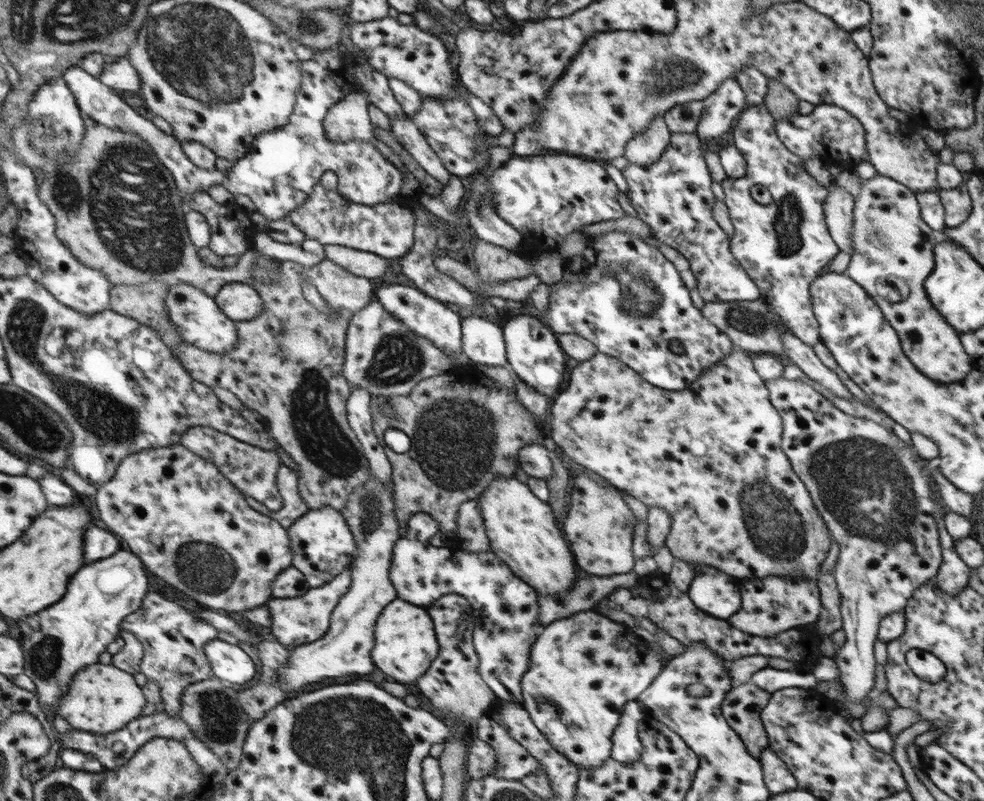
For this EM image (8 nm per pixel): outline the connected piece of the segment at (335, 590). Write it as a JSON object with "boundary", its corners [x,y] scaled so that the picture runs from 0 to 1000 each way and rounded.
{"boundary":[[[358,705],[332,730],[317,734],[305,747],[278,747],[272,758],[278,767],[277,792],[291,806],[307,806],[324,800],[335,789],[338,768],[347,749],[358,732]]]}

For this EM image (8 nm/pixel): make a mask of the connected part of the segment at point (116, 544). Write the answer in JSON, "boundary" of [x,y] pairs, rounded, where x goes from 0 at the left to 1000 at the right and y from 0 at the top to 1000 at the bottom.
{"boundary":[[[104,654],[89,660],[87,674],[87,700],[90,705],[117,695],[128,684],[121,668]]]}

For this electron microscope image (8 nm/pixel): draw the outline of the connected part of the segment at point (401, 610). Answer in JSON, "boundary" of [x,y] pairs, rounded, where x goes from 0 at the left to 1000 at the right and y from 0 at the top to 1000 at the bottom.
{"boundary":[[[402,745],[402,752],[398,750],[392,757],[388,769],[386,782],[382,782],[382,831],[390,841],[398,844],[400,849],[409,854],[423,851],[435,836],[435,831],[446,815],[439,772],[435,769],[431,759],[419,757],[404,745]]]}

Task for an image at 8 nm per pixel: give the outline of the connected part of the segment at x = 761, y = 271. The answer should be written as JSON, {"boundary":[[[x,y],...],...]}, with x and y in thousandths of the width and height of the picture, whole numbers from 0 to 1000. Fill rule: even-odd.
{"boundary":[[[776,130],[764,131],[746,160],[746,181],[756,195],[758,210],[756,220],[739,221],[733,228],[747,292],[742,312],[770,355],[774,375],[795,396],[807,418],[825,433],[835,426],[835,419],[822,358],[855,312],[839,282],[836,255],[842,235],[829,227],[817,210],[817,200],[795,180],[783,141]],[[768,230],[783,238],[783,255],[774,256],[764,247],[762,235]]]}

